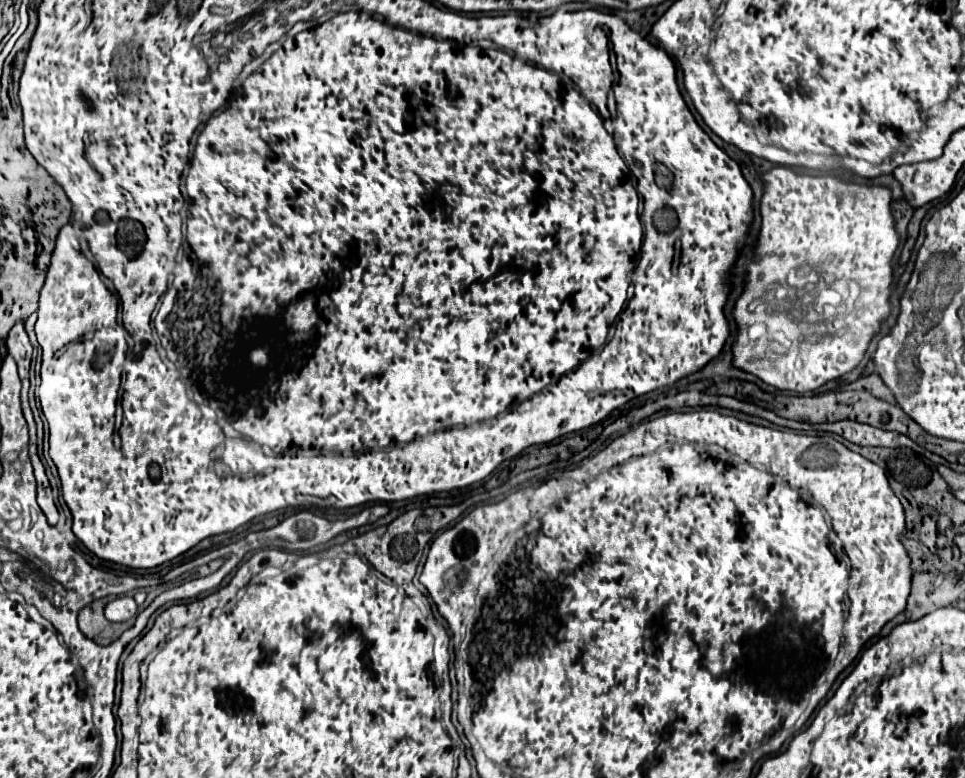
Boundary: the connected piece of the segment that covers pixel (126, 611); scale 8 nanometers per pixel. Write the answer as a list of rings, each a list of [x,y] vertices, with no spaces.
[[[119,596],[105,606],[105,618],[109,622],[125,622],[137,614],[137,604],[133,596]]]

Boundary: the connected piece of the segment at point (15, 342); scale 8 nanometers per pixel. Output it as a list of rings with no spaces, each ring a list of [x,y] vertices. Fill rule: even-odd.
[[[19,320],[9,336],[7,336],[7,350],[9,354],[17,360],[17,366],[19,366],[19,378],[21,380],[29,380],[29,364],[31,364],[31,352],[33,352],[33,346],[29,342],[29,336],[25,332],[25,326],[23,326],[23,320]]]

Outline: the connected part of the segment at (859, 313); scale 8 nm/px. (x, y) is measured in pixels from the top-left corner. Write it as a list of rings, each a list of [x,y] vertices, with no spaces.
[[[773,166],[771,170],[767,170],[761,176],[761,180],[765,184],[765,190],[763,190],[763,198],[759,202],[761,232],[759,232],[757,246],[753,250],[753,260],[751,260],[751,264],[755,268],[751,268],[747,272],[743,294],[737,298],[735,308],[733,308],[733,318],[735,318],[737,328],[739,328],[739,332],[735,336],[735,342],[733,342],[733,366],[743,370],[743,372],[755,374],[757,378],[761,378],[765,384],[769,384],[773,388],[803,394],[803,392],[817,390],[823,384],[827,384],[829,380],[841,378],[843,374],[857,368],[859,362],[863,360],[865,352],[867,352],[869,342],[873,340],[873,336],[879,334],[881,322],[891,316],[891,304],[889,304],[891,282],[893,282],[891,258],[893,258],[893,254],[899,246],[899,232],[895,230],[895,218],[893,218],[893,210],[891,210],[891,190],[887,186],[869,186],[869,184],[847,182],[839,176],[797,174],[797,172],[793,172],[791,168],[785,168],[785,166]]]

